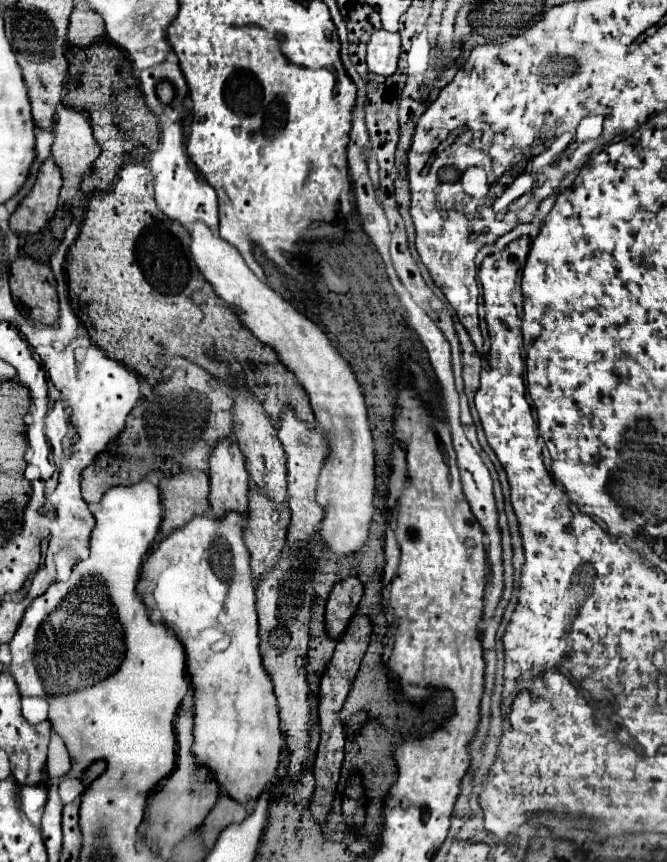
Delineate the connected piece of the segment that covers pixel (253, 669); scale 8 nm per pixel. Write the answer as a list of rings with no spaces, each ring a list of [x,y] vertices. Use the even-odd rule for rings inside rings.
[[[226,512],[222,518],[200,514],[194,516],[186,526],[176,528],[144,560],[138,594],[150,608],[150,620],[158,622],[160,618],[160,622],[172,628],[178,640],[184,644],[188,672],[192,676],[196,714],[192,752],[200,758],[200,762],[204,762],[204,766],[212,766],[212,770],[216,770],[222,792],[250,806],[276,774],[284,734],[280,730],[278,702],[272,682],[266,676],[258,650],[256,596],[254,578],[248,564],[250,552],[244,544],[244,520],[244,514],[240,512]]]

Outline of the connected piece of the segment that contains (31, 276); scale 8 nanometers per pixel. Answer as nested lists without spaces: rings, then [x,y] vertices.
[[[30,256],[16,258],[10,266],[10,290],[12,296],[30,310],[38,324],[56,324],[58,296],[50,266]]]

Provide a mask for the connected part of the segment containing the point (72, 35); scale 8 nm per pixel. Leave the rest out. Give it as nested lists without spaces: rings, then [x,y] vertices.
[[[88,2],[74,4],[68,26],[68,40],[84,48],[98,40],[100,36],[104,36],[104,20],[100,18],[100,14],[94,12]]]

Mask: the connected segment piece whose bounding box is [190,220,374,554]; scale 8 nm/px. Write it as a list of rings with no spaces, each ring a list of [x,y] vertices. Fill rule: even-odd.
[[[202,220],[192,226],[190,236],[192,260],[212,284],[216,294],[238,312],[238,318],[260,342],[272,346],[280,354],[280,360],[296,374],[310,396],[316,422],[324,428],[330,442],[330,454],[318,480],[318,502],[326,510],[320,536],[326,546],[338,554],[358,552],[368,538],[368,528],[374,514],[374,448],[358,380],[354,378],[348,362],[334,350],[326,334],[312,320],[292,308],[292,304],[286,302],[276,290],[262,282],[246,266],[244,258],[232,244],[220,236],[214,236]]]

